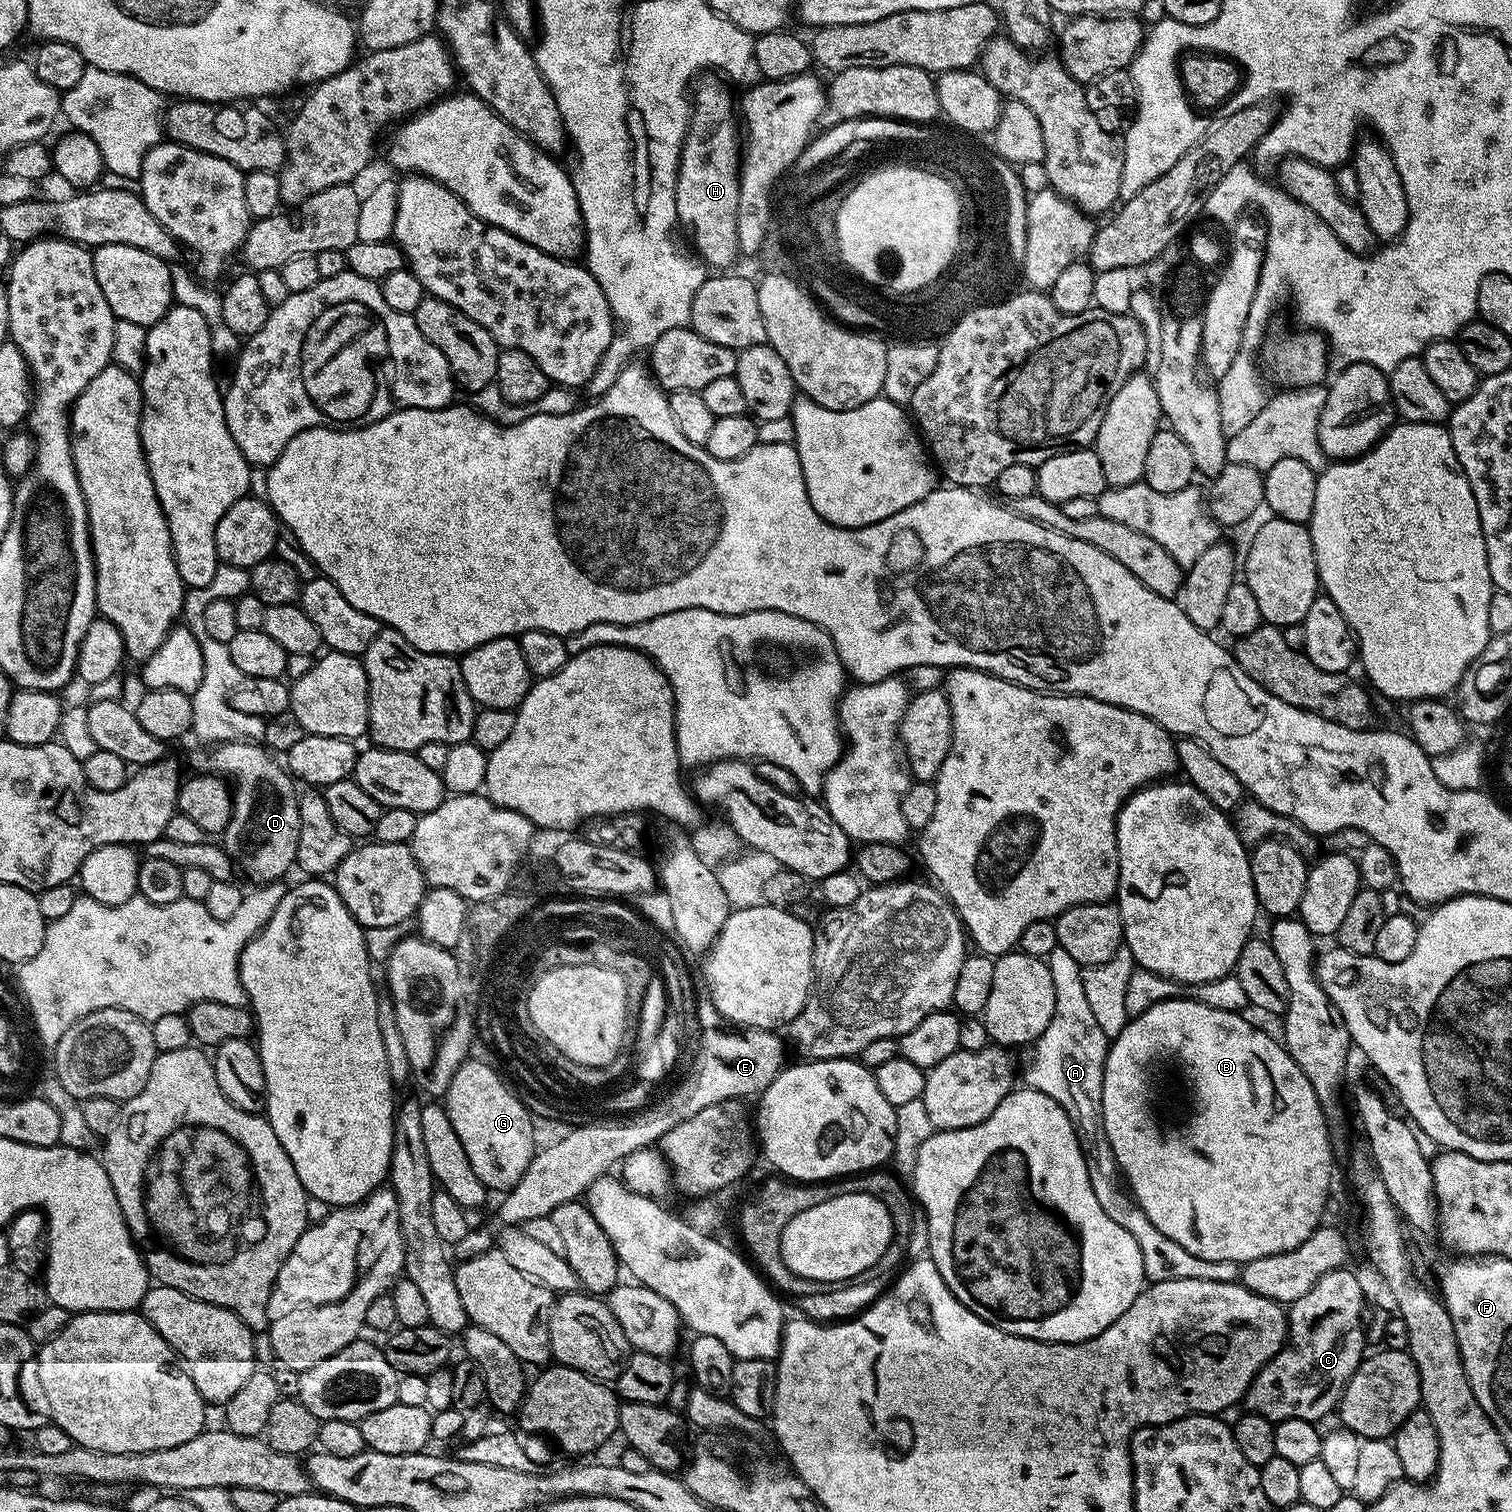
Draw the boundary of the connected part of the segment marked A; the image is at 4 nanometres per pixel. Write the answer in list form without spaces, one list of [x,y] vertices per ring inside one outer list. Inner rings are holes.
[[[1059,946],[1048,955],[1046,961],[1054,980],[1054,1014],[1045,1032],[1035,1040],[1028,1069],[1025,1072],[1023,1069],[1022,1072],[1023,1083],[1054,1098],[1054,1102],[1058,1102],[1058,1106],[1062,1106],[1072,1119],[1085,1153],[1090,1154],[1089,1189],[1101,1203],[1102,1210],[1118,1226],[1134,1234],[1134,1242],[1138,1242],[1142,1250],[1145,1281],[1153,1284],[1182,1278],[1198,1278],[1210,1282],[1239,1281],[1241,1265],[1234,1262],[1210,1262],[1206,1258],[1198,1258],[1198,1254],[1190,1254],[1190,1250],[1178,1246],[1174,1238],[1166,1238],[1166,1234],[1162,1234],[1162,1230],[1158,1230],[1158,1226],[1154,1226],[1154,1222],[1146,1218],[1140,1206],[1127,1193],[1121,1190],[1121,1194],[1118,1190],[1113,1181],[1118,1176],[1113,1151],[1110,1150],[1107,1139],[1098,1137],[1102,1128],[1102,1074],[1110,1039],[1102,1032],[1090,1010],[1090,1000],[1086,998],[1082,988],[1082,966],[1074,962],[1074,958],[1070,958],[1070,954],[1066,954],[1066,950]]]

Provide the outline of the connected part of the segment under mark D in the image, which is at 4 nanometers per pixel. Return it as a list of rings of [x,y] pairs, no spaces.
[[[235,740],[234,742],[217,744],[215,746],[209,747],[207,750],[200,751],[204,752],[196,752],[192,756],[192,764],[194,767],[196,767],[193,769],[200,774],[211,774],[214,776],[230,778],[231,783],[234,785],[234,795],[232,798],[232,817],[228,819],[226,830],[222,833],[222,847],[226,850],[226,854],[232,861],[234,861],[237,869],[239,869],[241,873],[245,872],[245,874],[253,880],[253,885],[263,886],[273,882],[283,881],[285,879],[284,875],[286,875],[290,870],[293,871],[296,862],[296,855],[298,854],[298,822],[300,821],[300,802],[298,799],[298,791],[296,792],[297,785],[294,783],[293,777],[290,775],[287,767],[285,767],[281,761],[279,764],[279,762],[276,761],[279,759],[277,759],[273,753],[269,752],[268,749],[264,747],[263,743],[260,742]]]

